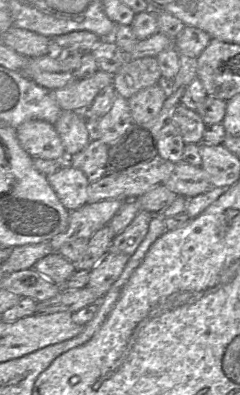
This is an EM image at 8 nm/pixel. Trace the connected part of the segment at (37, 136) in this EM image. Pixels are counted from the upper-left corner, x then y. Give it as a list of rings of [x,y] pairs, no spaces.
[[[28,120],[16,128],[22,148],[32,158],[62,160],[67,155],[55,127],[42,120]]]

